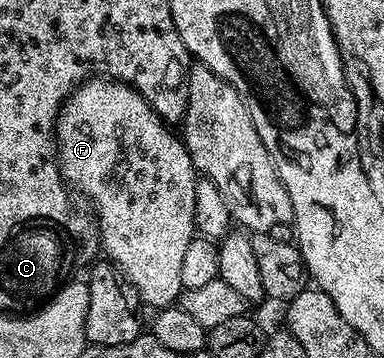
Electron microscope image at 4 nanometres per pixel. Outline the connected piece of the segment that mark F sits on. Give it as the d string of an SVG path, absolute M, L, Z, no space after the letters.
M95 76L77 86L69 94L62 107L58 109L58 117L54 120L54 137L56 139L56 153L58 155L58 170L62 174L62 181L66 183L71 191L83 194L90 201L89 209L96 219L96 237L101 249L106 249L105 257L120 271L123 278L134 287L139 299L153 308L165 308L173 306L181 299L182 281L180 280L180 268L184 265L184 252L188 244L196 236L194 225L194 200L196 184L199 173L194 169L192 160L186 151L186 143L182 141L177 133L174 134L171 127L160 117L157 112L146 103L146 98L140 96L135 90L127 86L125 82L116 82L109 78Z

